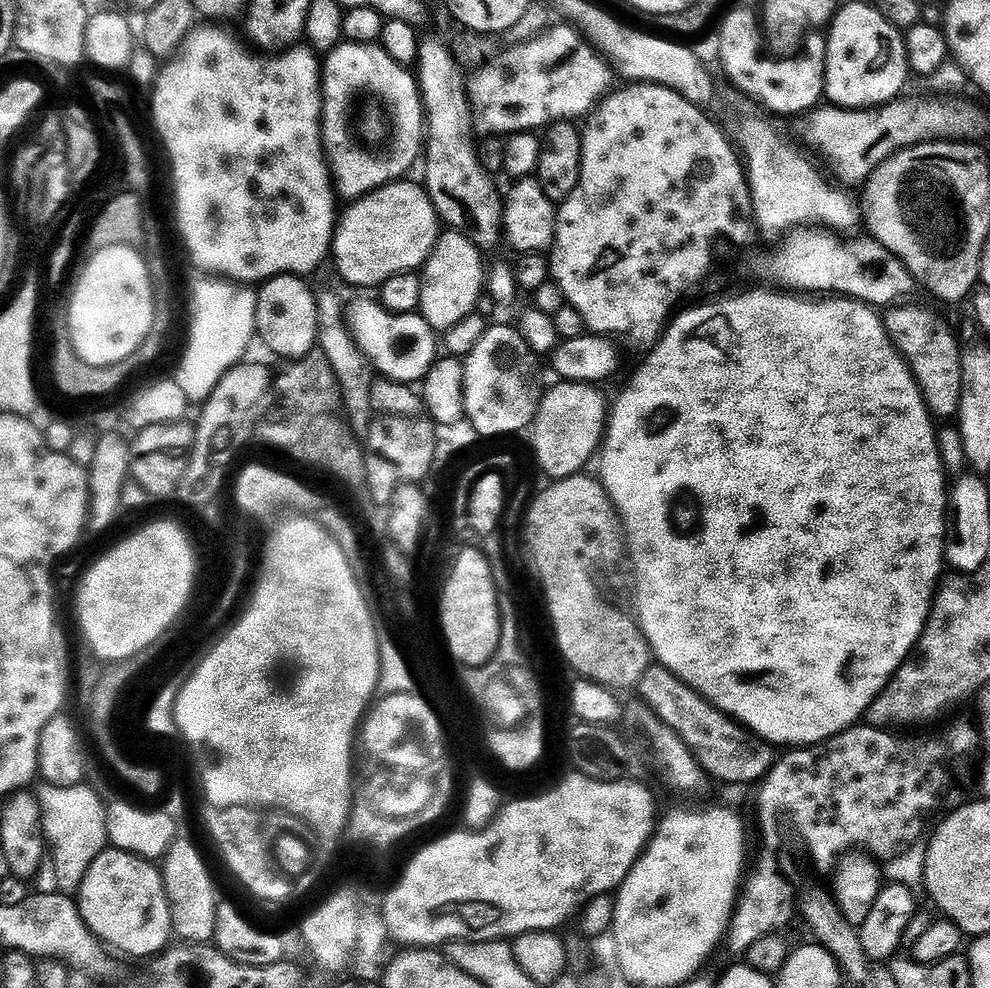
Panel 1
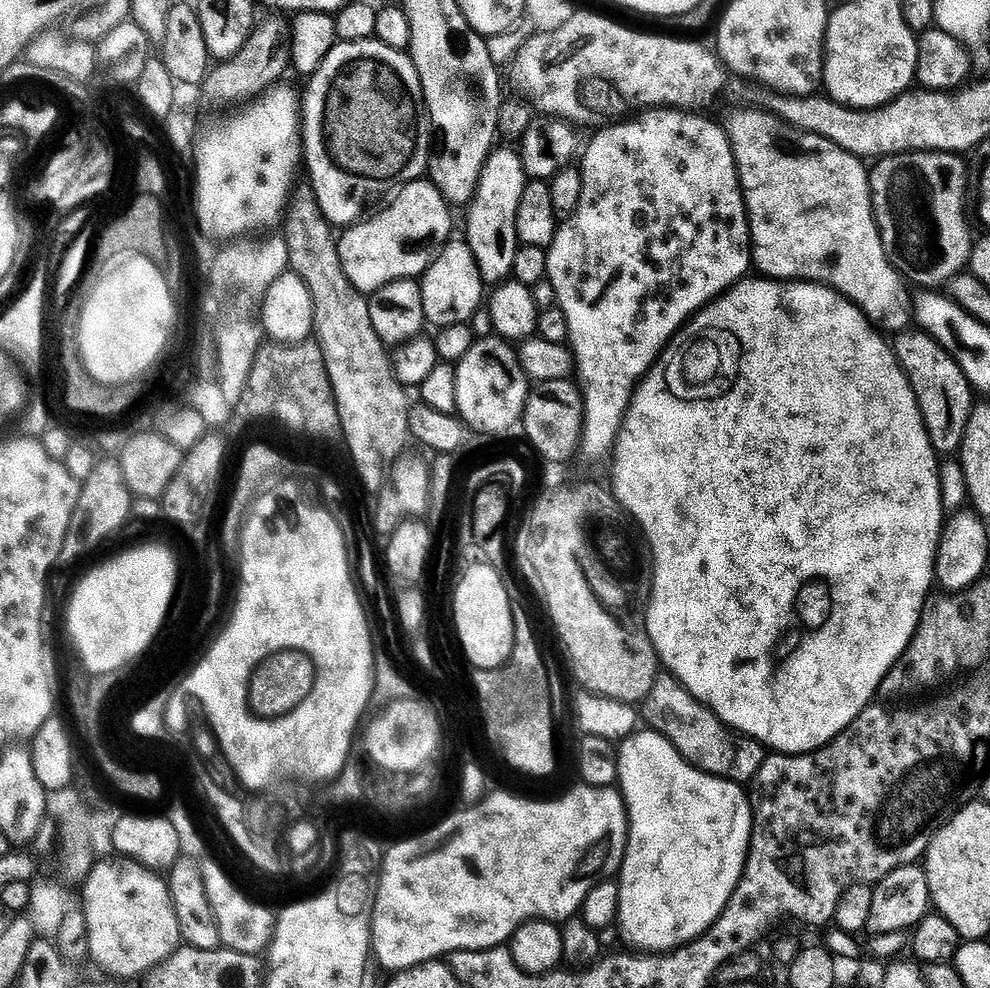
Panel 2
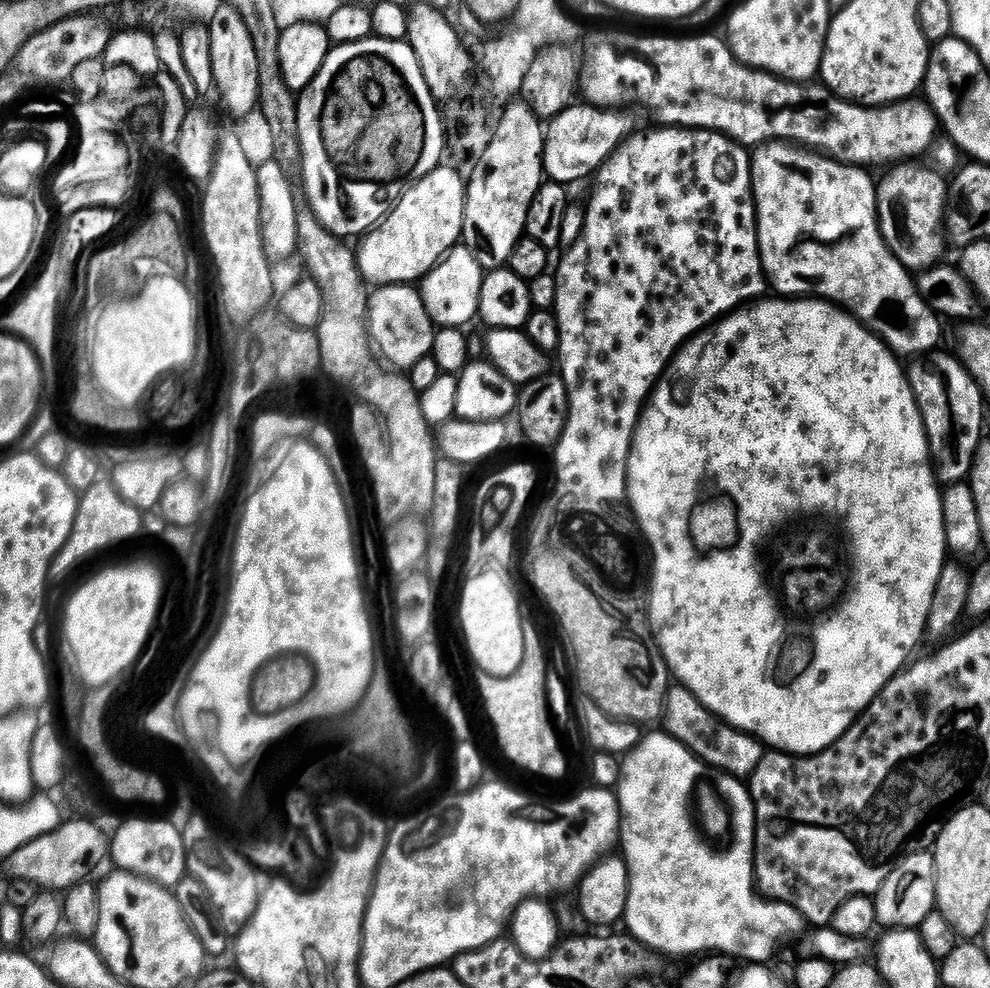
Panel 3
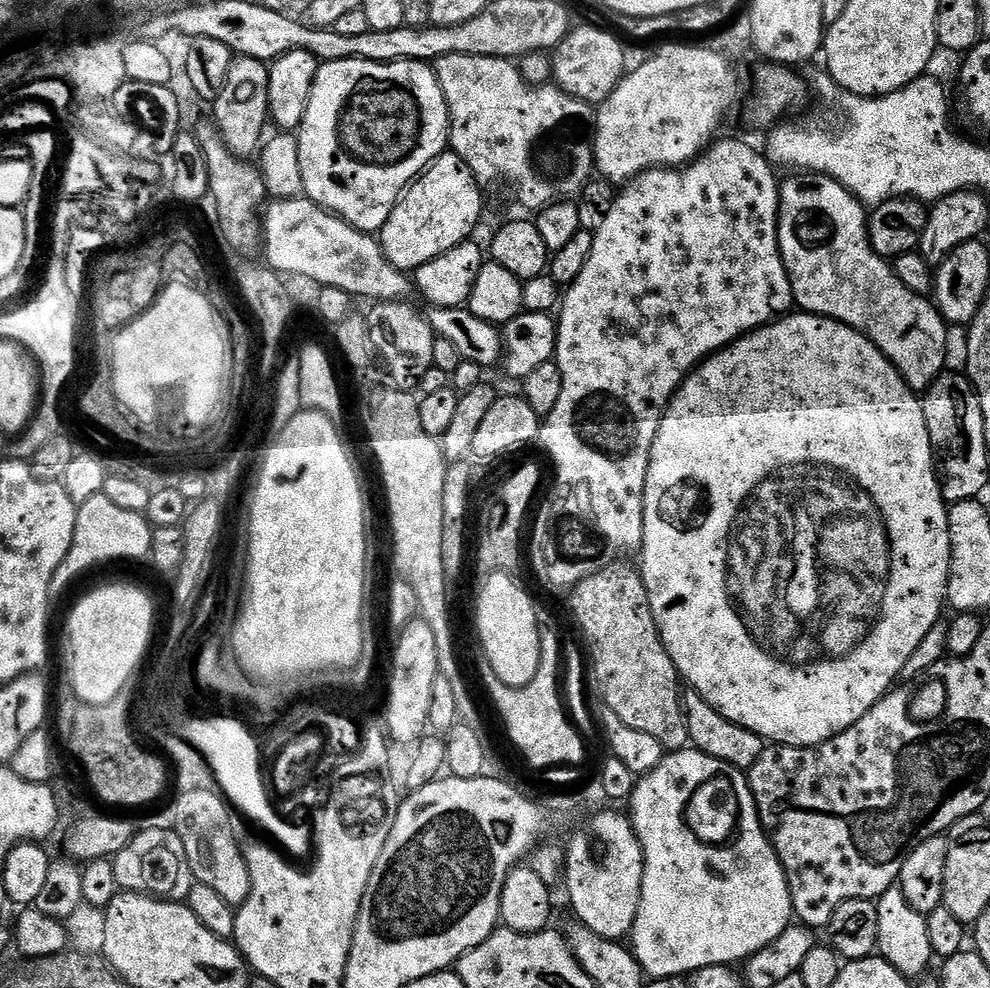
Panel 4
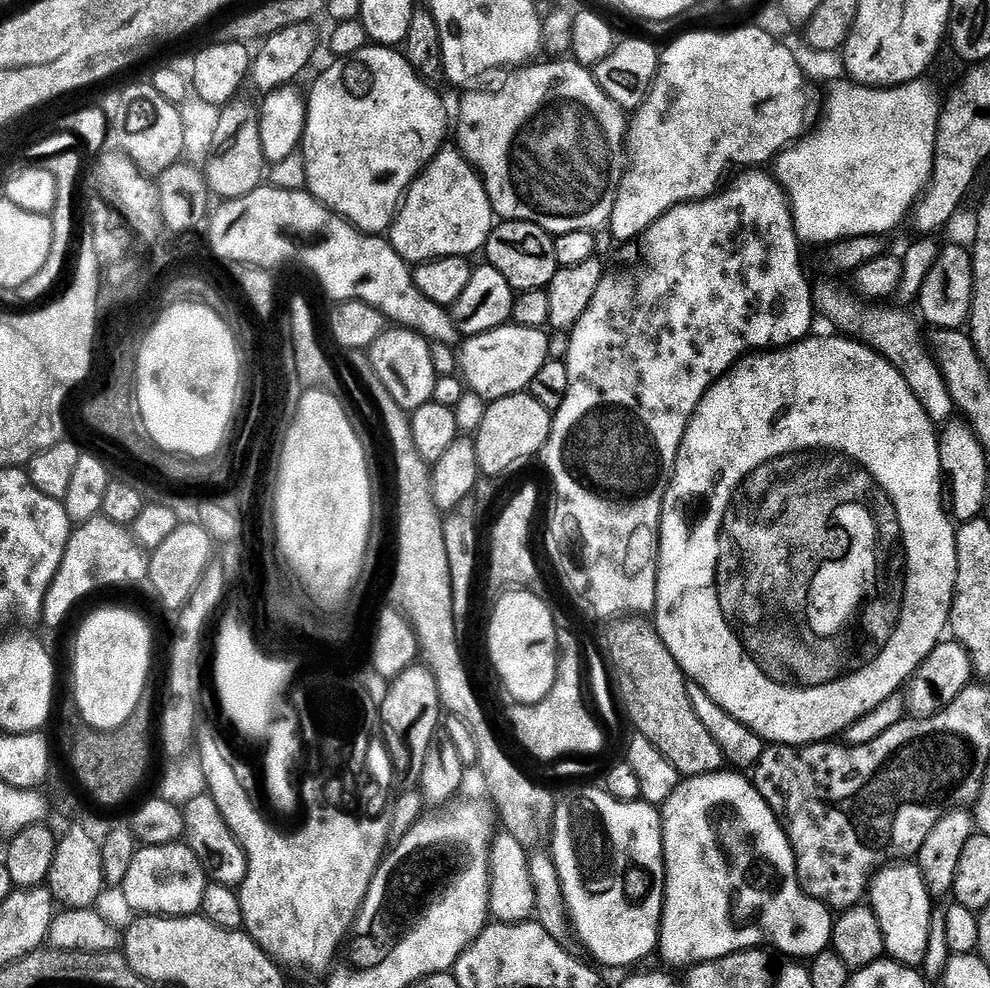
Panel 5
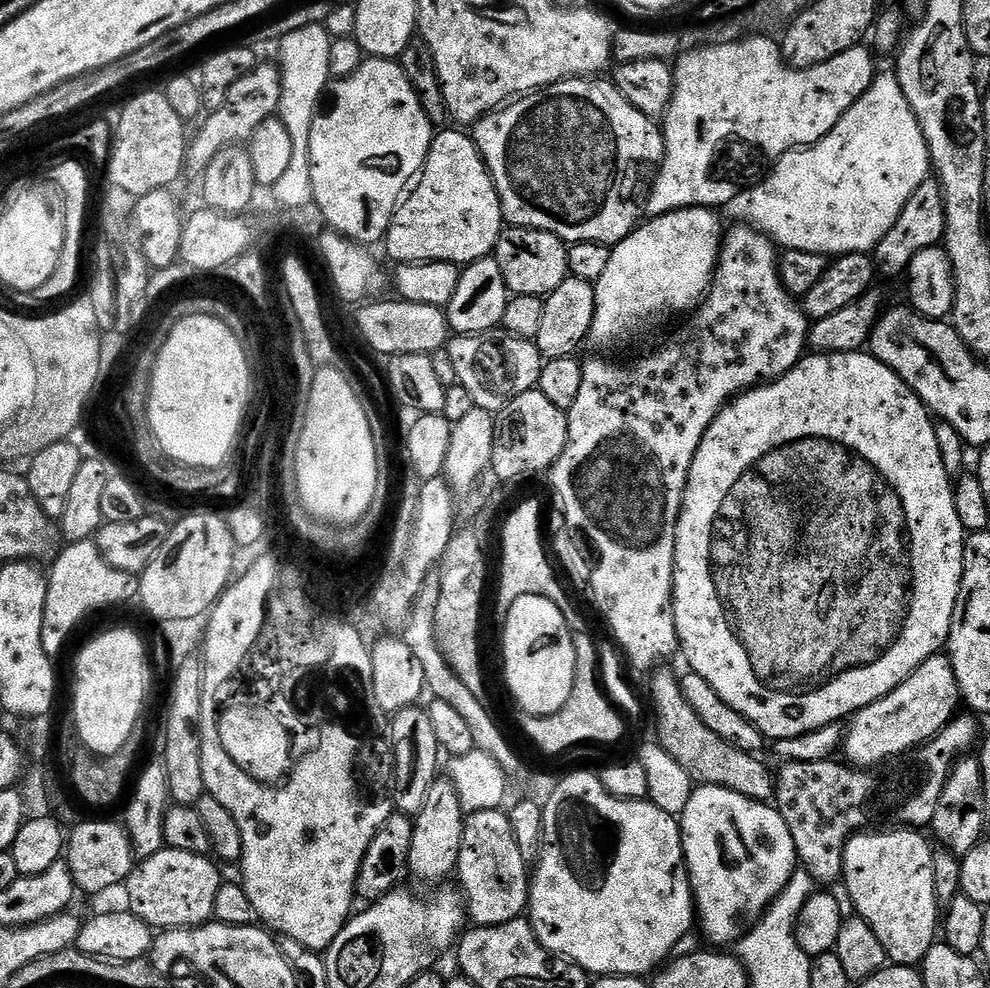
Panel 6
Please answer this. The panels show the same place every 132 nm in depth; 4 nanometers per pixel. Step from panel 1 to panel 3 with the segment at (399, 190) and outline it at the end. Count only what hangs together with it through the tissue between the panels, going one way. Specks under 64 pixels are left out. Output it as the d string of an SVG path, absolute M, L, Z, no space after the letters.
M438 167L407 188L387 216L359 241L360 273L369 285L419 282L451 248L461 243L466 180L452 168Z

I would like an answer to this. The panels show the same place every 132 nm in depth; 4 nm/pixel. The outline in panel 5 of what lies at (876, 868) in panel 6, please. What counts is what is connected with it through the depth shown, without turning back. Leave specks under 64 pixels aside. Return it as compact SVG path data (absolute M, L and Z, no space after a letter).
M896 862L880 869L872 877L870 906L882 926L885 953L898 964L919 969L926 958L926 946L930 942L930 922L934 907L934 897L928 893L919 867L912 862Z

